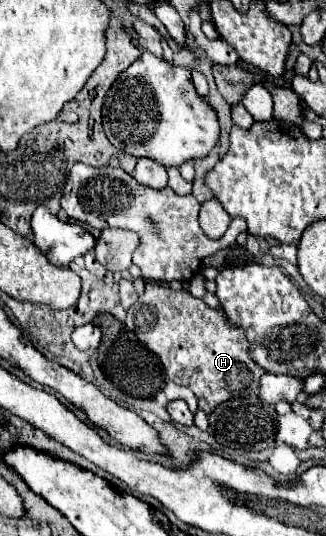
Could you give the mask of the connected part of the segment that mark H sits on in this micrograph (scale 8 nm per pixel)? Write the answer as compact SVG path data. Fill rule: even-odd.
M148 282L144 294L128 310L124 324L148 350L158 354L168 380L196 394L198 408L206 414L226 400L252 396L260 390L260 378L266 370L250 358L244 328L230 324L222 310L206 306L190 292L176 292L170 286Z

